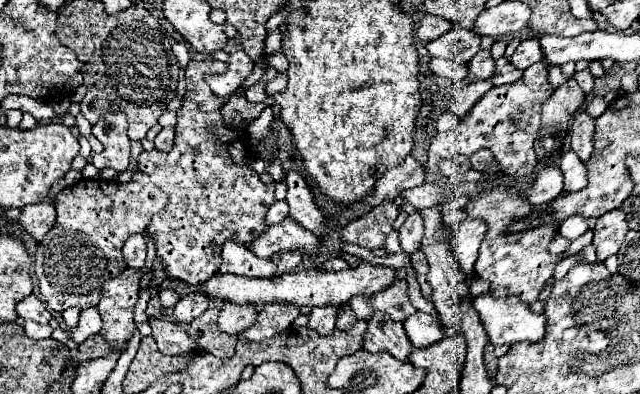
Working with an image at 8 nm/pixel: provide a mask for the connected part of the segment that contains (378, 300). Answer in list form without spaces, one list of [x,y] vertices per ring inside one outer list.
[[[397,279],[389,289],[385,289],[385,291],[379,291],[379,293],[373,293],[373,295],[359,295],[359,297],[353,297],[351,299],[351,303],[347,303],[347,305],[351,305],[351,309],[355,311],[355,315],[357,315],[357,319],[367,319],[367,307],[371,309],[371,311],[383,311],[383,313],[387,313],[393,321],[403,321],[407,315],[413,315],[417,309],[411,305],[411,301],[409,301],[409,285],[407,285],[407,279]]]

